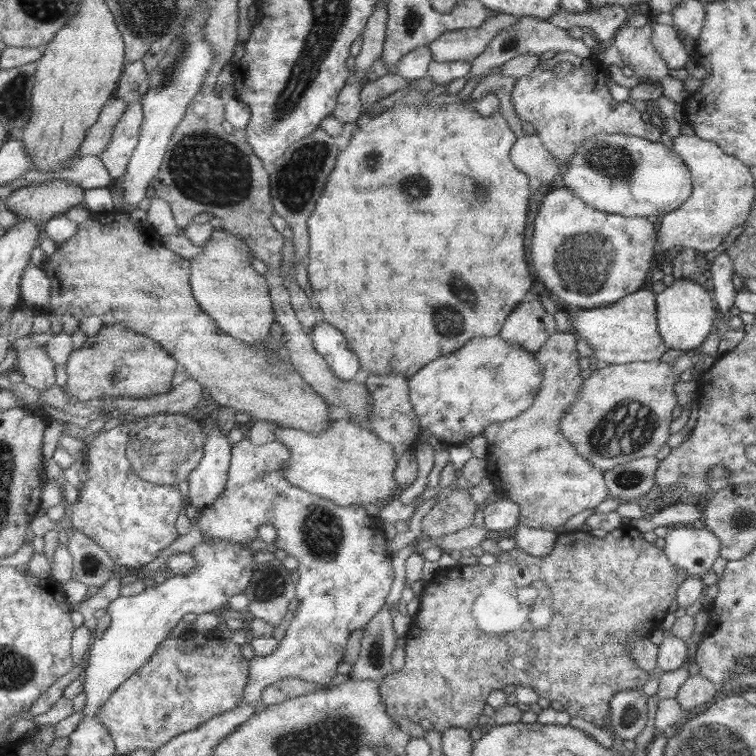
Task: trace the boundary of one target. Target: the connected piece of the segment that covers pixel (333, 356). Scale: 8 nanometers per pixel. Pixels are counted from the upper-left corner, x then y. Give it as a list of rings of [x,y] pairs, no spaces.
[[[317,323],[309,332],[314,349],[326,360],[334,377],[344,382],[354,381],[361,366],[358,356],[346,348],[346,338],[330,324]]]

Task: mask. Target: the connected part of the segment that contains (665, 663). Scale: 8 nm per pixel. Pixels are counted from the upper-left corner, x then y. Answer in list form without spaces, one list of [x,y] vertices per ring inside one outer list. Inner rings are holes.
[[[669,612],[660,626],[664,632],[664,641],[659,646],[657,666],[662,672],[678,670],[688,657],[688,646],[686,640],[676,638],[672,635],[671,628],[676,622],[673,612]]]

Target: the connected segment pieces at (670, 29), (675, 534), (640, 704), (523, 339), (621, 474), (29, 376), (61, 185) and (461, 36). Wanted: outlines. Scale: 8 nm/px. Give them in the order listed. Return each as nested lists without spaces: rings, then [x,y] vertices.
[[[652,20],[651,42],[654,50],[660,53],[669,69],[684,68],[688,60],[693,58],[693,55],[685,50],[683,41],[678,38],[674,26]]]
[[[673,526],[665,537],[663,550],[672,564],[682,567],[690,577],[703,578],[712,568],[712,564],[720,556],[720,540],[708,528],[696,529],[693,526]]]
[[[641,689],[614,694],[610,699],[609,717],[614,732],[623,740],[632,740],[644,730],[648,721],[648,697]]]
[[[522,300],[518,306],[506,317],[502,329],[500,329],[499,336],[508,342],[508,344],[516,344],[528,352],[535,353],[546,343],[546,339],[556,333],[556,318],[552,314],[548,314],[540,300],[531,300],[527,302]]]
[[[640,456],[626,464],[615,466],[603,472],[609,497],[638,501],[648,494],[655,483],[655,472],[659,460],[655,456]]]
[[[22,336],[14,342],[17,351],[14,370],[24,376],[24,382],[41,393],[46,392],[56,382],[54,362],[40,346],[28,336]]]
[[[48,179],[10,191],[5,202],[18,220],[34,219],[43,225],[54,214],[65,213],[80,204],[83,198],[84,189],[80,185],[64,179]]]
[[[490,9],[490,16],[484,20],[482,26],[459,31],[446,31],[427,44],[434,62],[456,62],[462,60],[471,62],[484,48],[486,44],[498,34],[502,27],[508,27],[516,23],[518,17],[510,14],[502,14]]]

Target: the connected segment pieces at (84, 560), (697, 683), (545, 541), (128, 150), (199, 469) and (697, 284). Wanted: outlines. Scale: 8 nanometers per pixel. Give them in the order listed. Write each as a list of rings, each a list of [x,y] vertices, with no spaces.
[[[76,531],[70,533],[68,540],[68,551],[73,558],[72,579],[78,581],[86,587],[105,587],[105,583],[113,576],[113,569],[116,563],[108,556],[108,553],[98,543],[90,539],[88,535]]]
[[[700,673],[686,679],[675,697],[676,702],[685,710],[692,710],[703,705],[708,705],[716,698],[717,688],[710,679]]]
[[[518,524],[514,538],[518,548],[532,556],[542,557],[548,556],[552,552],[557,535],[555,531]]]
[[[141,100],[128,104],[120,122],[114,126],[110,143],[97,157],[115,181],[121,180],[126,173],[129,159],[139,141],[142,122]]]
[[[216,423],[205,432],[202,458],[188,475],[188,504],[200,510],[212,505],[224,491],[232,450],[227,434]]]
[[[695,278],[676,279],[655,296],[658,334],[668,349],[692,351],[700,348],[720,315],[708,284]]]

